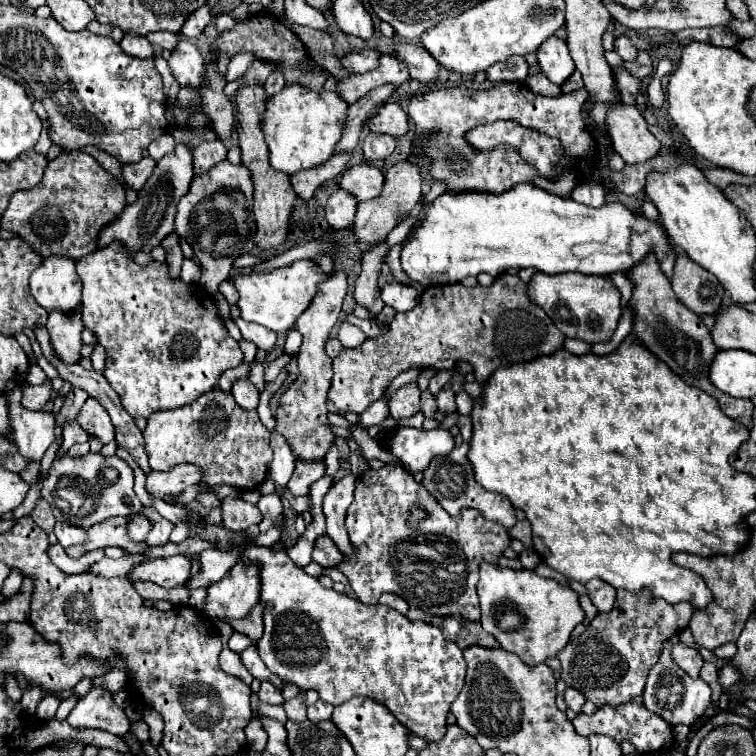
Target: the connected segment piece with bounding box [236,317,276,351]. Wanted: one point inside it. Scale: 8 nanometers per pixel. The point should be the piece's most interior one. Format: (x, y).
(263, 338)

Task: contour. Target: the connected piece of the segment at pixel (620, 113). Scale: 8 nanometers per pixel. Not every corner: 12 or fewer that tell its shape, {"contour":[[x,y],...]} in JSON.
{"contour":[[636,107],[608,109],[614,151],[644,163],[662,149]]}

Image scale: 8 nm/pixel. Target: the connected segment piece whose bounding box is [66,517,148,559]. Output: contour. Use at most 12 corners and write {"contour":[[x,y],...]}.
{"contour":[[104,519],[88,529],[88,543],[68,547],[78,559],[90,549],[122,547],[128,553],[143,553],[144,541],[128,537],[128,519]]}

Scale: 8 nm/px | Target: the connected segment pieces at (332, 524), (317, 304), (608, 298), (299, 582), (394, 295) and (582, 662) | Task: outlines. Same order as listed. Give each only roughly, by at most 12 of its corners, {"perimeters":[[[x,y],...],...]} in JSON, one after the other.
{"perimeters":[[[356,475],[332,483],[324,497],[326,533],[346,557],[356,549],[344,515],[354,499]],[[334,271],[300,315],[298,377],[280,397],[274,433],[294,457],[326,457],[332,359],[346,275]],[[536,273],[530,299],[570,339],[612,339],[622,315],[610,277]],[[206,525],[256,563],[258,655],[300,691],[446,735],[466,661],[436,625],[326,589],[286,549]],[[386,283],[382,301],[396,311],[410,311],[418,291],[402,283]],[[618,591],[560,651],[596,707],[636,701],[688,603]]]}

